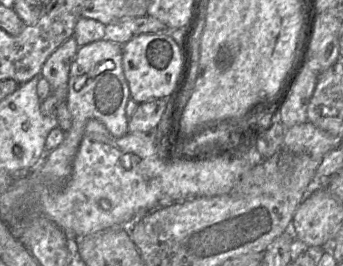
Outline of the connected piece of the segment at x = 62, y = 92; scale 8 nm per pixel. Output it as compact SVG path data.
M73 36L69 37L44 62L40 76L50 84L52 92L59 102L65 102L68 93L69 68L79 46Z

